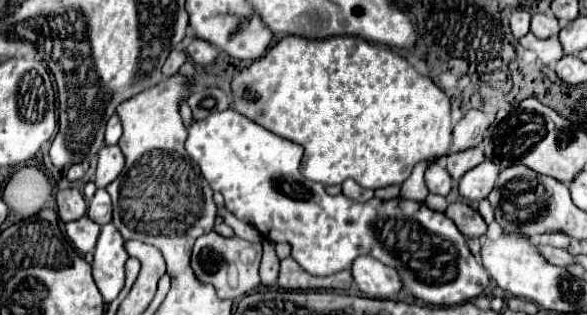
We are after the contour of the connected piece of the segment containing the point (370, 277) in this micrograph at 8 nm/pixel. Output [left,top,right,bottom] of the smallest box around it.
[352,255,404,299]

